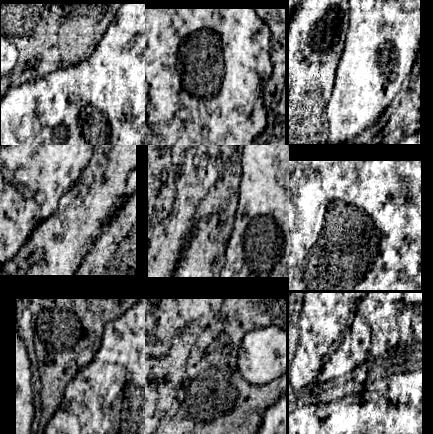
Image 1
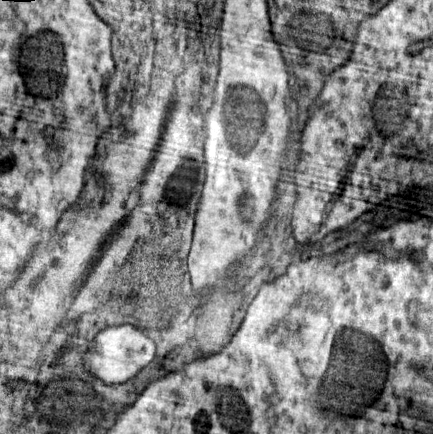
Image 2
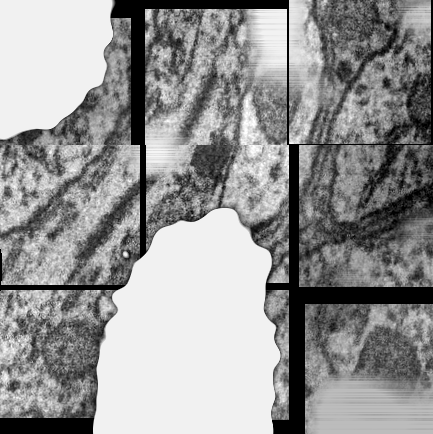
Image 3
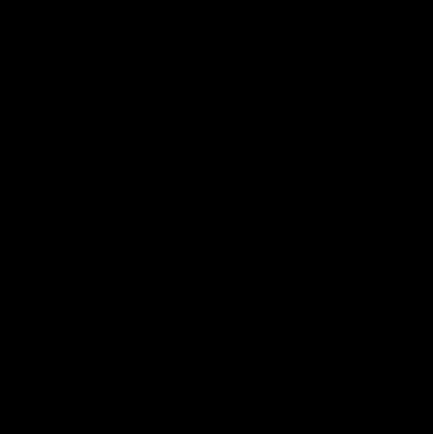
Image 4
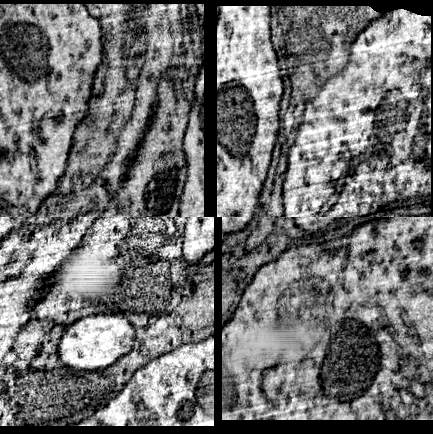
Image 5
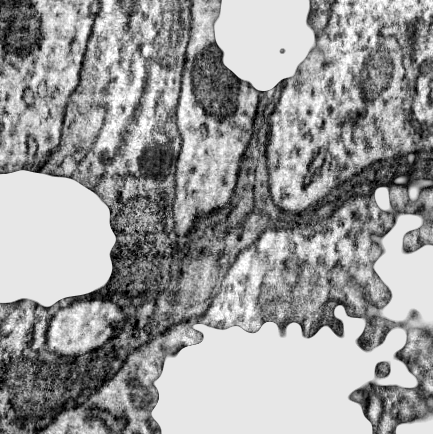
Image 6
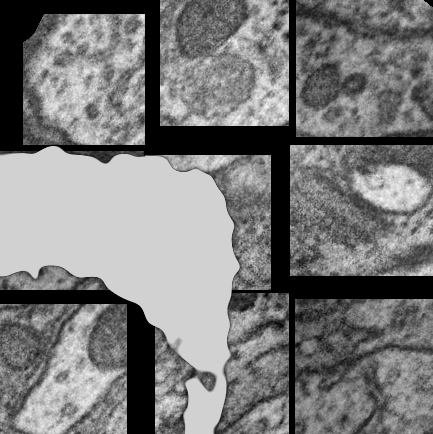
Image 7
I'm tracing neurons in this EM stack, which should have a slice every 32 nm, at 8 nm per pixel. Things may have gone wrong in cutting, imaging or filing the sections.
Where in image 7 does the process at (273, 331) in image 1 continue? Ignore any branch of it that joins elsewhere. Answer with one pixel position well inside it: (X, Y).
(395, 186)

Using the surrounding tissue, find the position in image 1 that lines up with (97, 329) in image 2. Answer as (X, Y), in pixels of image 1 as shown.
(244, 329)

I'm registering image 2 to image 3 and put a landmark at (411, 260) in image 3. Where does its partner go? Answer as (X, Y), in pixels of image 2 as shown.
(378, 272)

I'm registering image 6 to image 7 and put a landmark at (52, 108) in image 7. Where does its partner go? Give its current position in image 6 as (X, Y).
(432, 198)

